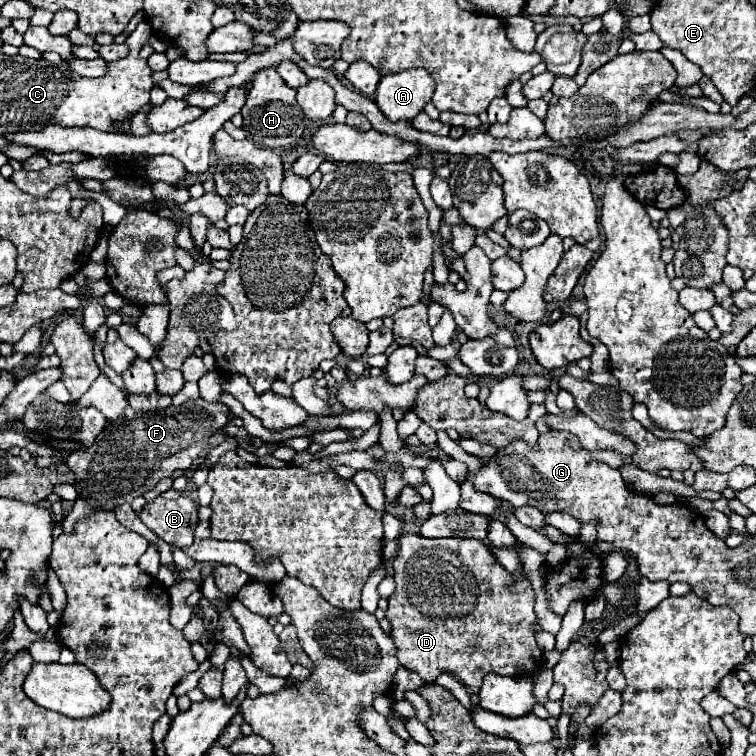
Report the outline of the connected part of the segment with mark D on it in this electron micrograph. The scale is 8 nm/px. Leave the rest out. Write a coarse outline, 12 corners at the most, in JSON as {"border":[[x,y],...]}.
{"border":[[399,537],[385,613],[423,681],[541,667],[535,595],[483,541]]}

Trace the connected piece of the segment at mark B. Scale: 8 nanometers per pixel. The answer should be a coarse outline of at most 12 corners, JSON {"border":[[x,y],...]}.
{"border":[[157,497],[141,521],[175,547],[193,543],[197,505]]}

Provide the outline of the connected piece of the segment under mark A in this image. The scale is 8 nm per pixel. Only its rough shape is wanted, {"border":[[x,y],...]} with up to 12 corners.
{"border":[[425,69],[385,75],[375,103],[391,121],[411,121],[431,101]]}

